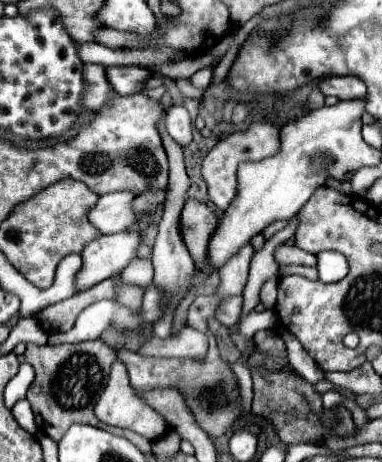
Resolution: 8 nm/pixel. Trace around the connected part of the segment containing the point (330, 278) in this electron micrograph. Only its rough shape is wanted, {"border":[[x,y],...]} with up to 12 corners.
{"border":[[320,252],[316,268],[322,282],[348,274],[340,252]]}

